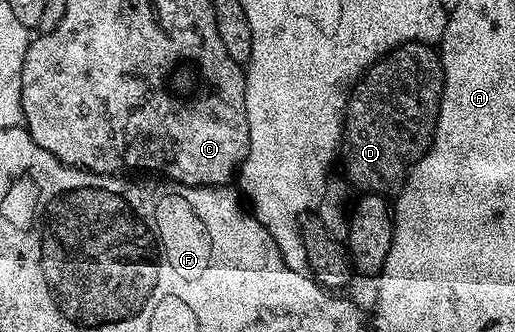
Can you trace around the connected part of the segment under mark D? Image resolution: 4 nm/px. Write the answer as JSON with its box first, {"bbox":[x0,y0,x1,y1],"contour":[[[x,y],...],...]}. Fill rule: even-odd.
{"bbox":[340,41,444,195],"contour":[[[409,41],[397,45],[380,61],[375,61],[353,86],[346,103],[342,122],[340,165],[346,168],[345,180],[363,194],[394,195],[406,182],[410,169],[426,154],[434,142],[436,123],[440,115],[440,103],[444,91],[442,54],[434,45],[422,41]]]}

